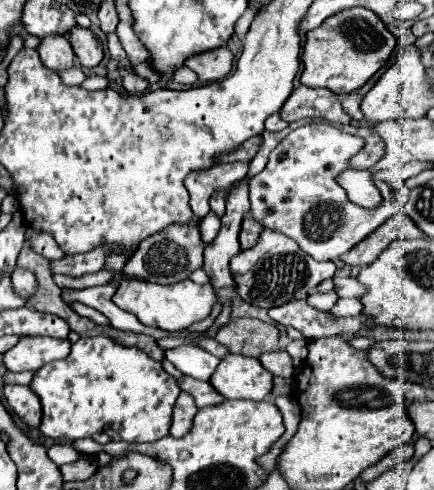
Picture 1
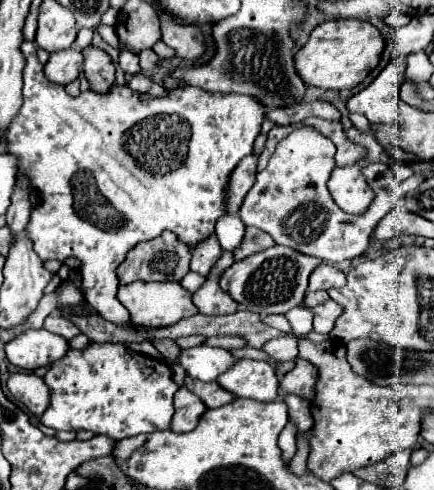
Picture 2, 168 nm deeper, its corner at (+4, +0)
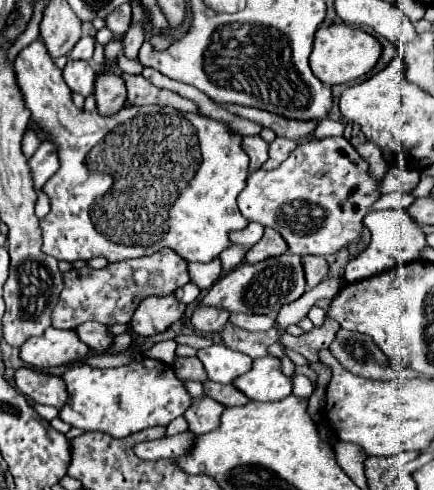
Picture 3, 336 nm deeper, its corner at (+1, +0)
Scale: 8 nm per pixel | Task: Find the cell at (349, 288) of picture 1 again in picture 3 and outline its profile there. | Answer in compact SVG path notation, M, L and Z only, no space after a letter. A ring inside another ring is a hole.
M303 255L303 271L305 271L305 281L307 289L313 289L321 281L325 281L329 265L325 257L313 257L313 255Z

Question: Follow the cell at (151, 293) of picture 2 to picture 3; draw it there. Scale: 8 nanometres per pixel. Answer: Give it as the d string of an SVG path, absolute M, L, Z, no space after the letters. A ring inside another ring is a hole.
M175 295L149 297L137 307L131 319L131 329L143 337L151 337L169 329L183 315L183 311L185 305L179 303Z

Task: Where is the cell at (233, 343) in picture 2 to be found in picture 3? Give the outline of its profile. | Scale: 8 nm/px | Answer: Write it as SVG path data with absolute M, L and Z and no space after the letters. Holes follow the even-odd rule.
M177 335L175 337L175 343L179 345L191 345L195 349L203 349L203 347L209 347L213 341L209 337L203 337L203 335Z

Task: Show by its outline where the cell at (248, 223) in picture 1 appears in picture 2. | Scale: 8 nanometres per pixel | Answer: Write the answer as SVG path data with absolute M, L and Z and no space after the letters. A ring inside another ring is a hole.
M246 227L244 243L234 251L234 261L244 259L244 257L248 257L252 253L258 253L258 251L262 251L266 247L272 247L272 245L274 245L274 239L268 233L260 231L256 227Z

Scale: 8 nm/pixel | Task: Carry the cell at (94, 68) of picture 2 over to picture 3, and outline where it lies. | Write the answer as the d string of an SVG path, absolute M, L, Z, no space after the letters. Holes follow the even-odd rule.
M111 71L97 75L95 101L97 101L97 111L105 117L111 117L119 109L125 107L127 89L125 89L125 83L119 79L119 75L115 75Z

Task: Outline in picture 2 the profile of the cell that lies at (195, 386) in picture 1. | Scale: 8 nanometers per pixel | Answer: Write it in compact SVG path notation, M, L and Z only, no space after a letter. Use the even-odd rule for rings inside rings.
M186 375L186 377L184 377L184 387L190 389L192 393L196 393L208 409L226 405L226 403L230 403L230 401L234 399L232 393L224 391L224 389L222 389L218 383L214 383L214 381L212 381L212 383L204 383L204 381L196 381L196 379L192 379L192 377Z

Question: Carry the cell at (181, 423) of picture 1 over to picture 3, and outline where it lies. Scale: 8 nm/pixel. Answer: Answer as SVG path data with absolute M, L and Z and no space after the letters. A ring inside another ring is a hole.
M211 397L193 399L193 405L185 413L185 417L189 421L189 431L193 431L195 435L203 435L203 433L217 429L221 423L223 411L225 411L225 407Z

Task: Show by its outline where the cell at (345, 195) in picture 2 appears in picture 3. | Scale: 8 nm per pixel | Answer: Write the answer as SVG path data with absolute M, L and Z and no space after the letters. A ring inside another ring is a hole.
M321 119L313 131L313 139L323 139L323 137L341 137L343 135L343 125L333 119Z

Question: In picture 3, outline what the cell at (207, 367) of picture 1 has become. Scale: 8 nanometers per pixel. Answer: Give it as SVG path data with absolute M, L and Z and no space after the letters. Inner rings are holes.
M223 343L201 349L197 357L205 365L209 379L217 383L233 383L233 379L247 373L253 365L253 359L249 355L233 351Z

